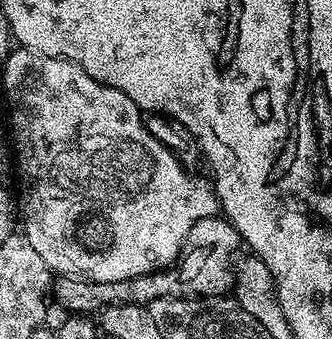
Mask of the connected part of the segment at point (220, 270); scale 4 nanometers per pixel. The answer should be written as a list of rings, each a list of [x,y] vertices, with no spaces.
[[[220,215],[208,216],[191,226],[187,238],[181,243],[181,255],[175,263],[155,272],[148,272],[135,278],[127,278],[123,282],[95,282],[83,280],[72,276],[58,275],[51,284],[51,296],[57,299],[57,304],[65,314],[99,314],[109,304],[144,304],[148,306],[159,298],[174,296],[175,298],[188,298],[191,296],[223,296],[226,295],[233,285],[233,268],[231,261],[237,248],[240,249],[241,239],[238,232],[228,220]]]

